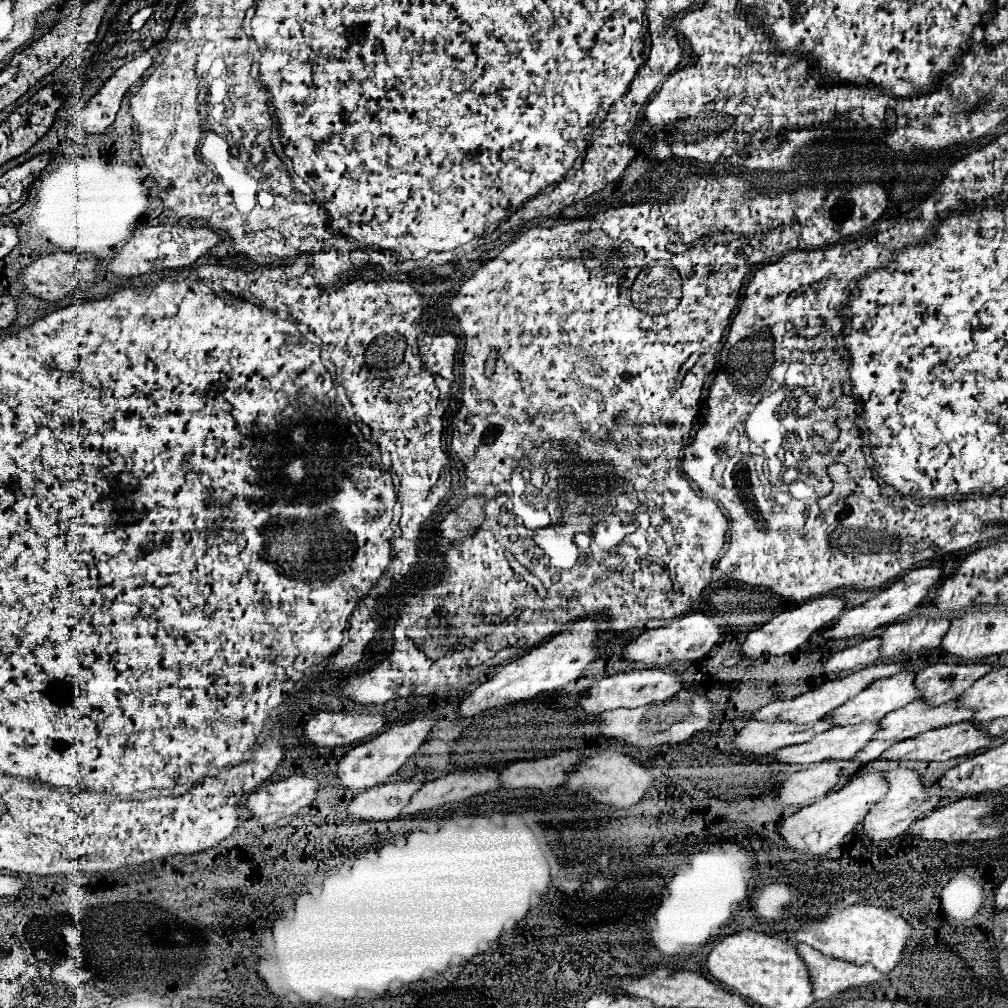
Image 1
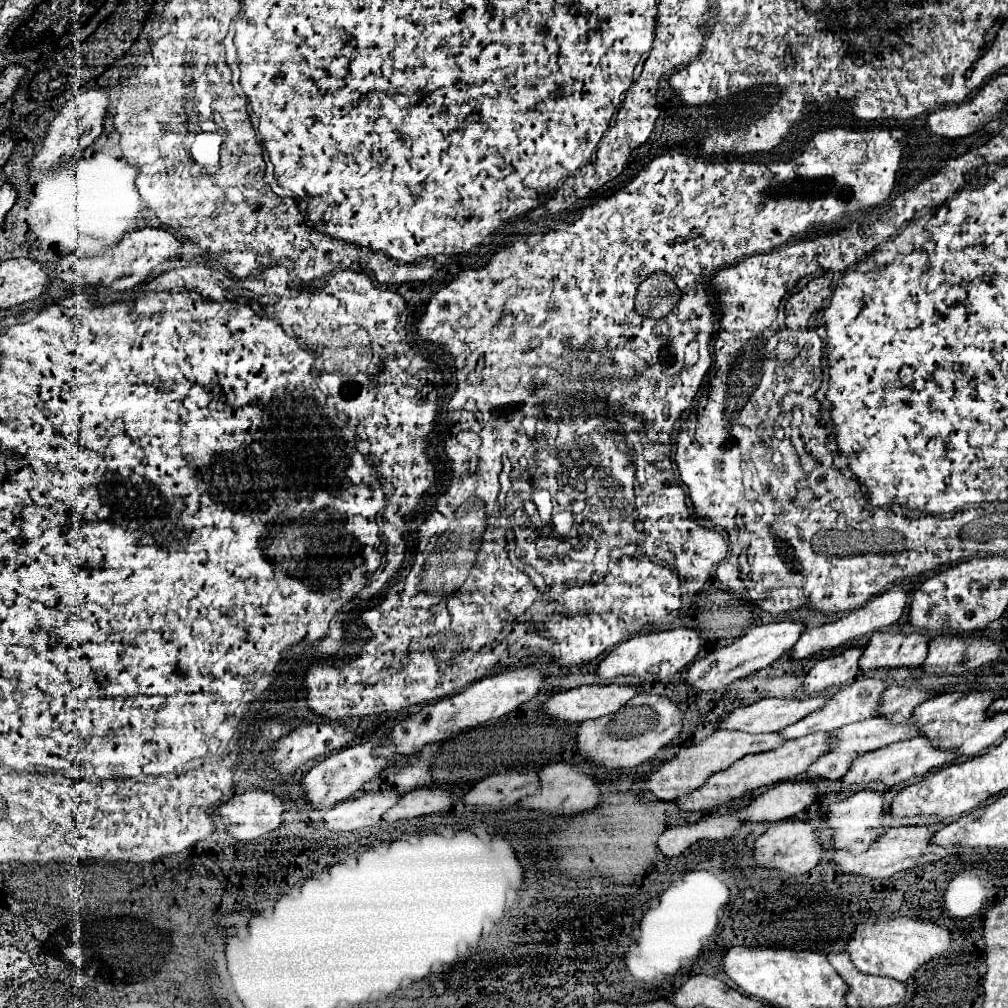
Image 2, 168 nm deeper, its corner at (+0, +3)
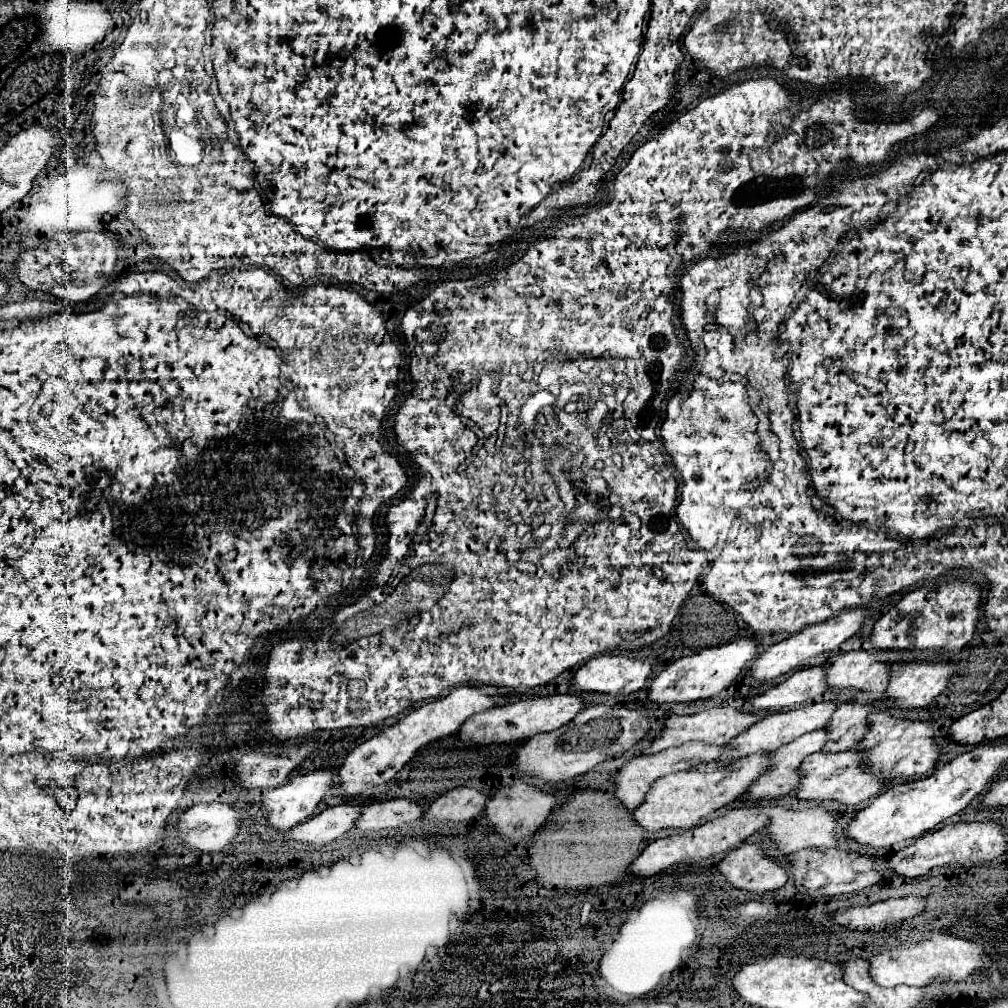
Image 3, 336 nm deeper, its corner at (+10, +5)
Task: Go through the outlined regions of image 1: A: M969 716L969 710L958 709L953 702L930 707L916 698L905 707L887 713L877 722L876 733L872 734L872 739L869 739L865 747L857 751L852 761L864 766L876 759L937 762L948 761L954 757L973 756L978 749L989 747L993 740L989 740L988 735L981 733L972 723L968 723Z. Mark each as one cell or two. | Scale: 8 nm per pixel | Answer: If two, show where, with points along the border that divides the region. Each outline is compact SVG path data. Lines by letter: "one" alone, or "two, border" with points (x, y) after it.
A: two, border (966, 721), (963, 720), (935, 729), (925, 730), (914, 737), (893, 742), (877, 758)

